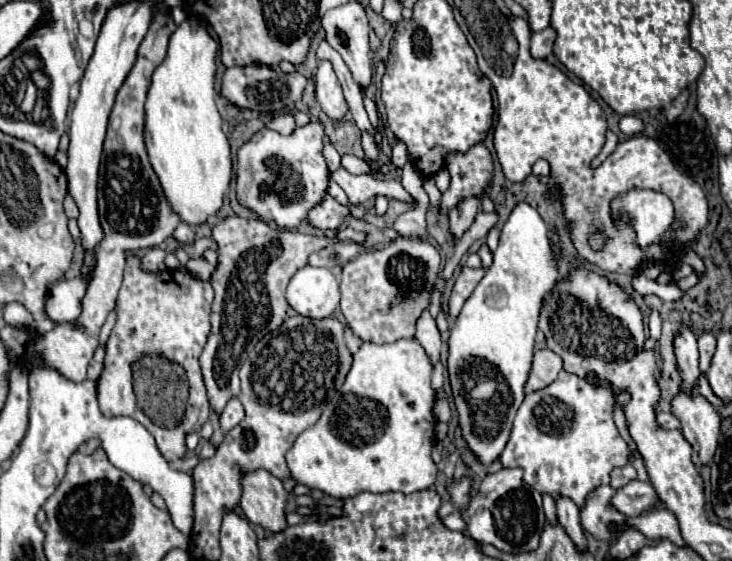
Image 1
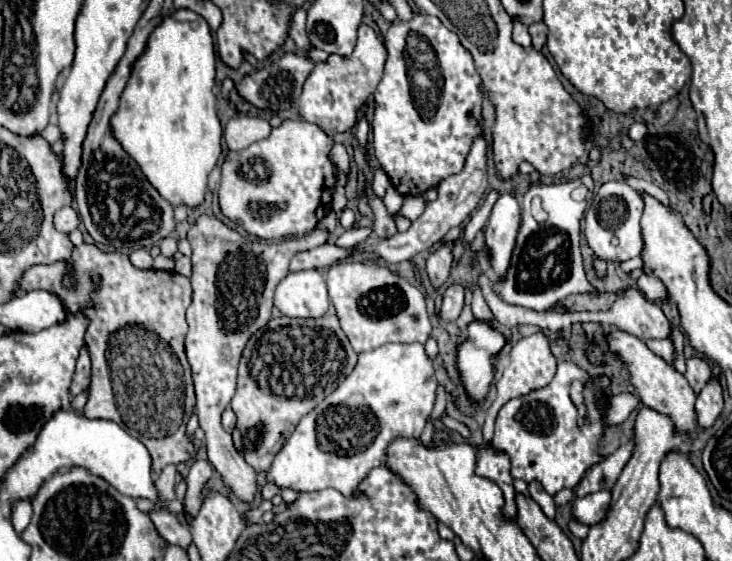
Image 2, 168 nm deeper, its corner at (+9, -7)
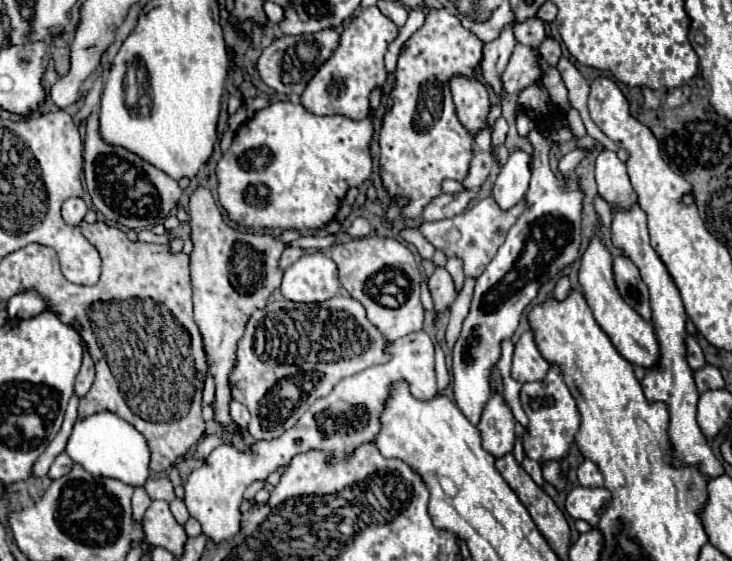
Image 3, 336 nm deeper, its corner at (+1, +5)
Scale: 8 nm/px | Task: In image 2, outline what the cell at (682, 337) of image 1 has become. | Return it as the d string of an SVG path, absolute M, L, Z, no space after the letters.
M626 290L614 302L614 306L604 312L602 322L616 324L636 338L668 338L670 322L664 312L640 296L638 290Z

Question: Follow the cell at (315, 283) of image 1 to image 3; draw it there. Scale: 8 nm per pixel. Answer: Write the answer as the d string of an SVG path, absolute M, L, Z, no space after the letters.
M322 252L304 254L284 270L280 292L292 302L324 302L338 294L340 282L334 260Z

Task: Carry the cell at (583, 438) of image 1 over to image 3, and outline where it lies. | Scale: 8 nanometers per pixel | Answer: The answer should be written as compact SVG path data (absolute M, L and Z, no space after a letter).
M550 366L544 380L538 382L526 382L520 392L520 400L524 406L524 412L528 416L530 428L524 432L524 452L532 460L558 460L568 454L570 444L574 442L574 434L578 432L580 416L576 412L576 402L572 400L572 394L568 392L564 380L560 380L560 374L556 368Z

